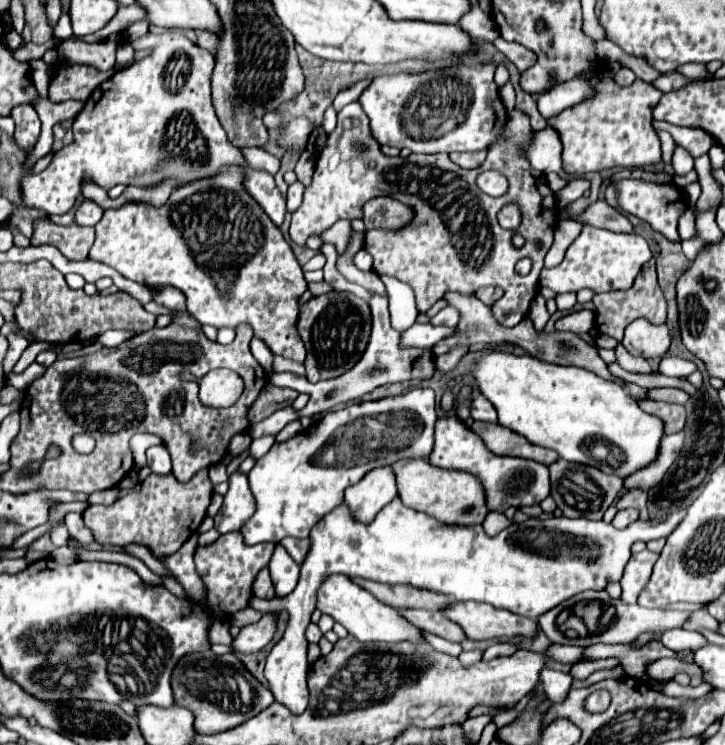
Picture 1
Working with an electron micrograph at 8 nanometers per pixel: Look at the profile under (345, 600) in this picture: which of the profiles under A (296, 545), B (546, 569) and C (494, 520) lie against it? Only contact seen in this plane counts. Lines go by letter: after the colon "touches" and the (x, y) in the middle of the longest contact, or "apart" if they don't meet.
A: apart
B: touches (323, 580)
C: apart

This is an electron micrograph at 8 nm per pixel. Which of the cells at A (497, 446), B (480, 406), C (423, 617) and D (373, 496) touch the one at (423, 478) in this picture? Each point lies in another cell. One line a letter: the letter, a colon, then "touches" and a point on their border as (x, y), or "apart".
A: apart
B: apart
C: apart
D: touches (395, 479)

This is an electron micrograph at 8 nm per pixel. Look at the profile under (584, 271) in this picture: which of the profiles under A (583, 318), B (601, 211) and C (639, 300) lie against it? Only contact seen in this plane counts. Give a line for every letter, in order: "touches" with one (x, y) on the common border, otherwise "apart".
A: apart
B: touches (607, 229)
C: touches (627, 288)

